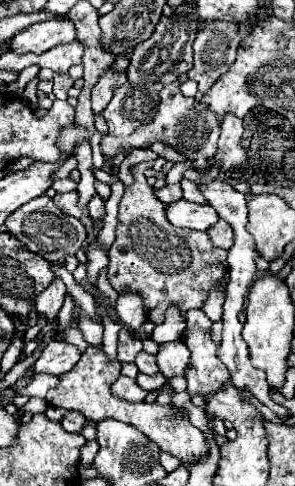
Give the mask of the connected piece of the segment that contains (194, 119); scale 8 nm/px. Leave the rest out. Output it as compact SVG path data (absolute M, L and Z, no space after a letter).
M173 82L159 92L159 110L149 124L141 124L129 138L105 134L101 140L101 152L105 158L115 158L119 152L129 154L131 150L149 148L153 142L161 142L161 144L167 144L167 146L175 148L177 152L185 154L185 158L193 162L193 168L199 174L205 174L211 166L209 160L217 154L219 132L221 132L221 126L219 126L217 116L197 98L183 96L179 90L179 82Z

